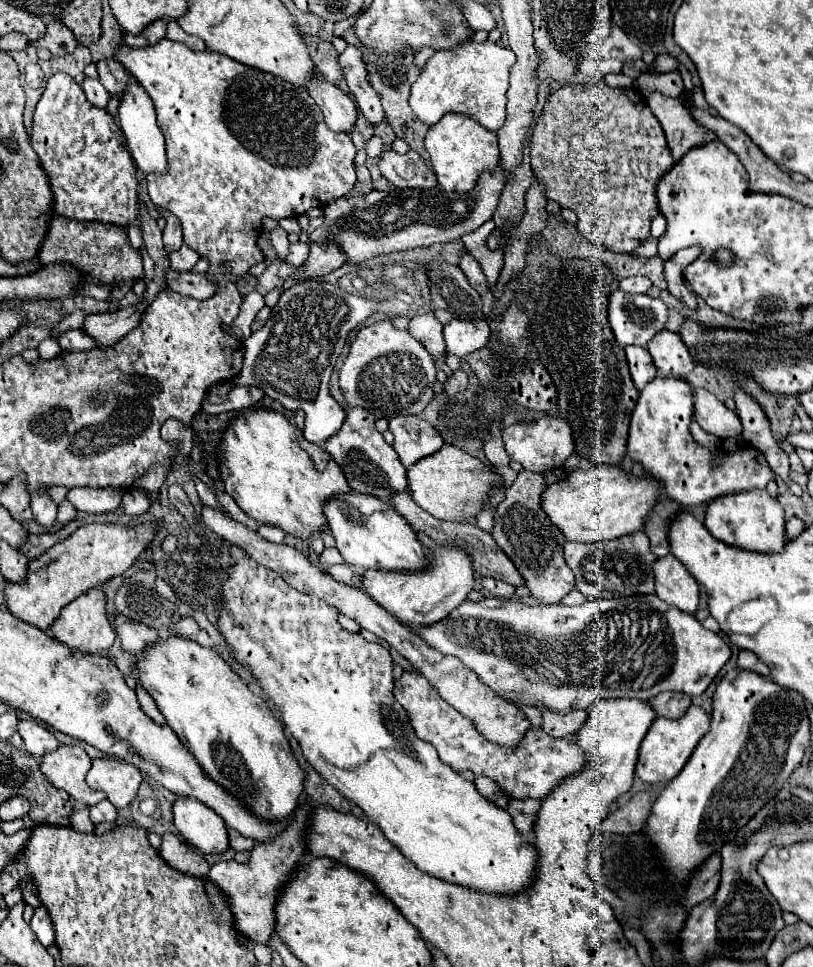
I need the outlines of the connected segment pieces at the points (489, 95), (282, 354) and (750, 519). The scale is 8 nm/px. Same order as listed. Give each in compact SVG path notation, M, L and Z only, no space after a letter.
M468 40L462 48L436 52L420 72L418 80L412 84L410 106L418 120L432 126L444 114L458 112L476 120L480 126L498 132L506 120L506 90L508 90L508 74L516 56L510 48L504 48L496 42L476 44Z
M314 280L296 282L292 288L282 292L264 328L244 340L244 366L232 384L256 386L286 410L302 410L306 414L304 438L316 444L328 440L340 430L346 418L346 412L330 396L330 374L350 330L360 326L376 310L398 316L406 314L408 308L396 298L364 300L358 294L348 294L332 284Z
M758 488L714 498L706 504L704 512L704 524L718 540L752 552L780 552L786 544L784 522L784 510L778 500L772 498L766 490Z

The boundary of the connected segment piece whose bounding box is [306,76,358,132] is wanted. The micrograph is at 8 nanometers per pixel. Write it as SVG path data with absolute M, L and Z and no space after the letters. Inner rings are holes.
M314 76L306 82L306 90L324 112L324 120L332 130L348 132L354 128L358 118L356 106L338 86L328 84L328 80L322 76Z

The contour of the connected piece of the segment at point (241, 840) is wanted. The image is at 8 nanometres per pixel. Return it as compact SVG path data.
M228 828L228 838L230 838L230 848L236 852L238 850L252 850L252 846L254 846L254 842L250 838L244 838L242 834L238 834L232 828Z

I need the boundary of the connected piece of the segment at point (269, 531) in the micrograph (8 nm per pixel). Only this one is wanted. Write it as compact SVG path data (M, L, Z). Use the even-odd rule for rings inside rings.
M260 524L256 532L258 532L262 538L270 540L270 542L284 542L284 536L286 536L280 528L276 528L276 526L272 526L272 524Z

